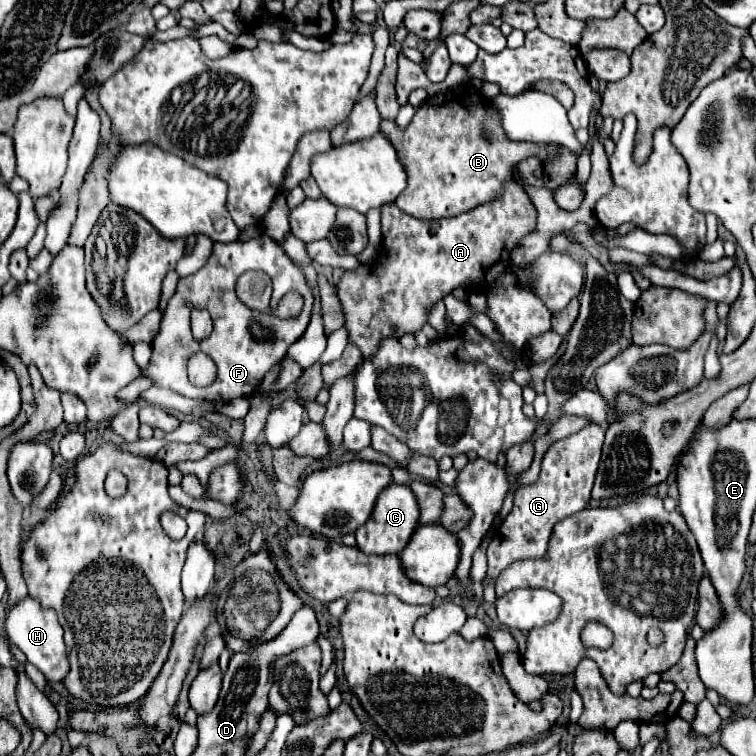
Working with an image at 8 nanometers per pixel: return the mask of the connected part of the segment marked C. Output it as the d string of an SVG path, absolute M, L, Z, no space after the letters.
M391 482L391 486L387 486L387 490L379 494L371 518L355 532L357 548L363 550L365 554L399 554L403 546L409 542L417 524L419 524L419 510L411 488L405 484Z

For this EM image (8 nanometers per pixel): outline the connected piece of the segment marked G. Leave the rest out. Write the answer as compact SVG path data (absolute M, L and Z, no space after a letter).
M589 424L589 426L581 428L579 432L575 432L575 434L567 436L567 438L561 438L561 440L557 440L557 442L553 442L553 444L549 446L549 450L547 450L547 452L545 452L545 456L543 456L543 462L541 462L541 474L539 474L537 482L533 482L533 484L525 484L525 486L519 486L519 488L515 490L515 498L513 498L513 510L511 510L511 514L509 514L509 516L507 516L507 518L501 522L501 526L499 526L497 534L493 536L493 540L491 540L488 545L486 551L488 562L488 571L486 575L487 580L496 580L499 574L501 574L501 572L515 560L543 558L545 554L547 554L547 542L549 542L549 536L551 536L551 528L553 528L553 526L555 526L559 520L563 520L563 518L567 518L567 516L571 516L571 514L575 514L575 512L579 512L579 510L585 510L585 508L587 508L587 504L589 504L589 500L591 500L591 486L593 486L593 478L595 478L597 464L599 464L599 458L601 458L601 446L603 446L603 428L601 428L601 426L595 426L595 424Z

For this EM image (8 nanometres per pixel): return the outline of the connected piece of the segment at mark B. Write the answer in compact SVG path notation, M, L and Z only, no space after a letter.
M459 84L457 88L451 88L445 94L427 98L427 102L417 108L417 114L413 116L413 120L409 122L407 128L399 128L397 122L383 120L381 132L387 134L387 138L395 146L399 160L407 172L407 188L403 190L403 194L399 194L395 204L403 212L407 212L415 218L423 218L423 220L457 216L457 214L467 212L483 202L497 198L501 194L501 184L505 180L511 180L511 168L517 162L521 162L529 156L539 156L541 160L545 160L557 148L555 144L511 142L503 134L503 128L499 126L497 116L483 108L483 96L479 92L475 92L475 88L471 84Z

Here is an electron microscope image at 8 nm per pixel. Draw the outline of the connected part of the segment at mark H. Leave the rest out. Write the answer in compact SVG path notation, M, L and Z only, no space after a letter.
M23 598L19 604L11 606L5 616L7 638L27 656L31 664L35 664L47 678L47 682L61 682L69 672L67 650L63 644L63 628L57 622L57 614L51 608L45 608L39 598Z

